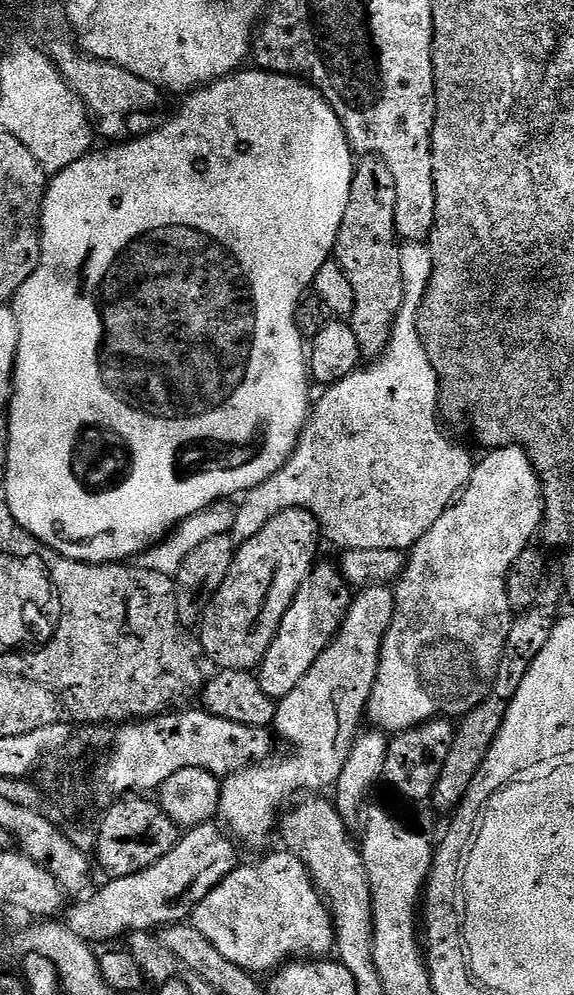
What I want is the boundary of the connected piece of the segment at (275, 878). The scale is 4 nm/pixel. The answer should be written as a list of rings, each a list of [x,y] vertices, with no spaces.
[[[283,851],[272,852],[257,864],[241,863],[202,898],[190,917],[195,935],[206,938],[228,964],[253,974],[271,973],[289,962],[324,958],[334,948],[332,919],[304,861]]]

